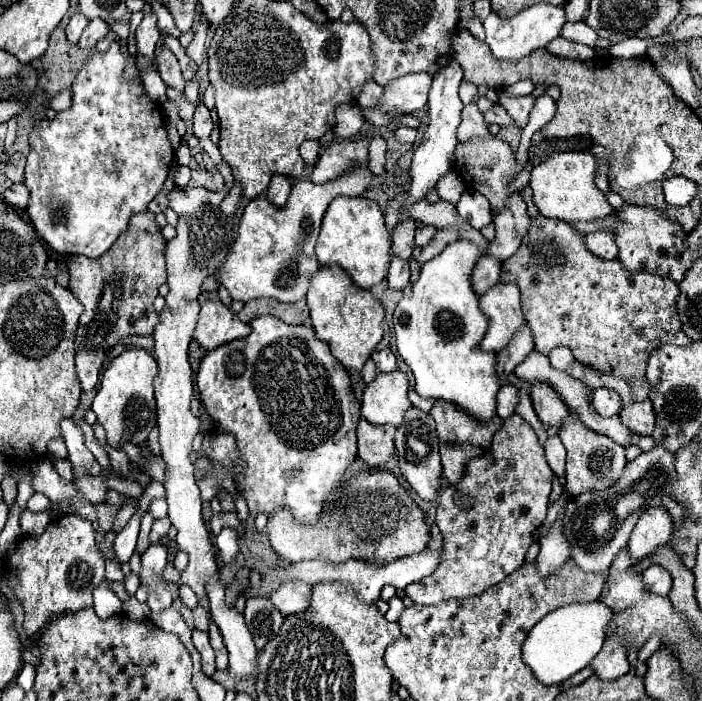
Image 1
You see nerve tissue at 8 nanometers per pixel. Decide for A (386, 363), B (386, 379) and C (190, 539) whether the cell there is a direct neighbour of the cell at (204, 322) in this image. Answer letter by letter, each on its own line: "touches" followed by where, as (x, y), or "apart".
A: apart
B: apart
C: touches (198, 314)

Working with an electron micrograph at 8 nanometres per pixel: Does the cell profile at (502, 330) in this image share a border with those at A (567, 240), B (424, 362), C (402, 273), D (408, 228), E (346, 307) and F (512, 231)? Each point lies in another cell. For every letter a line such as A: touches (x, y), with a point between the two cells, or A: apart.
A: touches (521, 295)
B: touches (486, 328)
C: apart
D: apart
E: apart
F: apart

